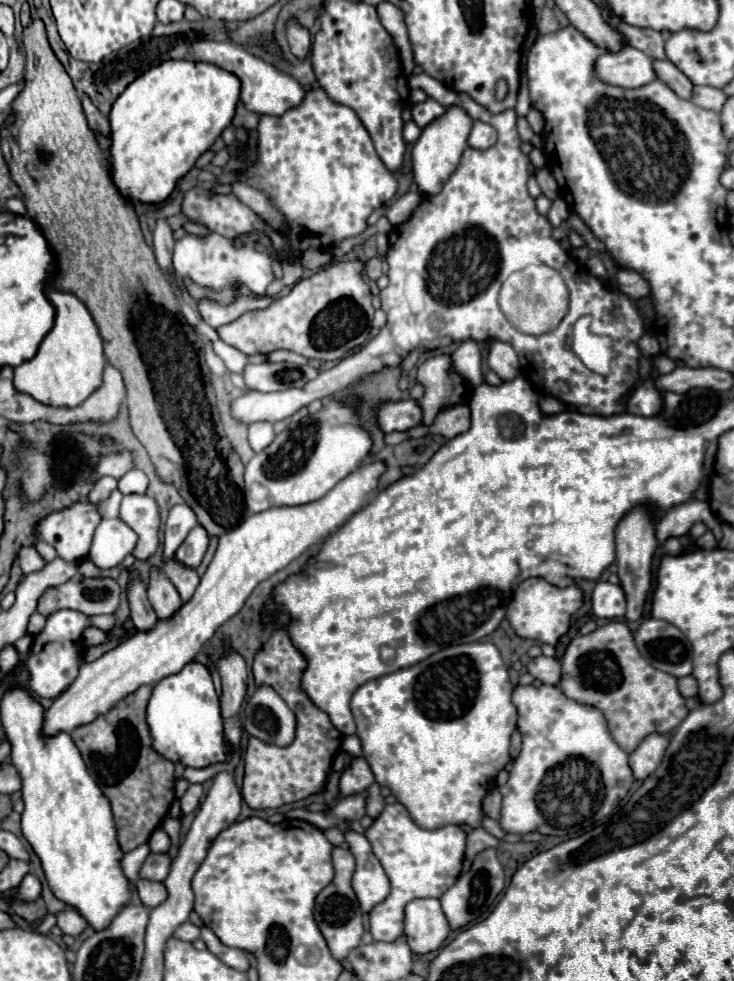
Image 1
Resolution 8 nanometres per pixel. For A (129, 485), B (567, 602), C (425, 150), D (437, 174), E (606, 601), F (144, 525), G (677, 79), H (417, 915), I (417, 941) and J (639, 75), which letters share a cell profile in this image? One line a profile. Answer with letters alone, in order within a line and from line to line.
A
B
C D
E
F
G
H I
J

